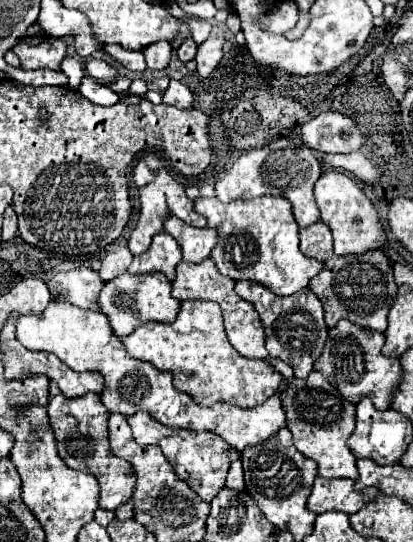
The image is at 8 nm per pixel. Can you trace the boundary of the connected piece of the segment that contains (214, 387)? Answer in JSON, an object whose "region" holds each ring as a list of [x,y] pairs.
{"region":[[[183,301],[173,323],[145,321],[135,327],[133,333],[121,337],[121,343],[131,357],[149,361],[161,371],[169,371],[173,375],[173,385],[193,395],[201,405],[221,399],[239,407],[255,407],[269,399],[283,379],[269,363],[247,359],[235,351],[225,335],[221,307],[213,301]]]}

